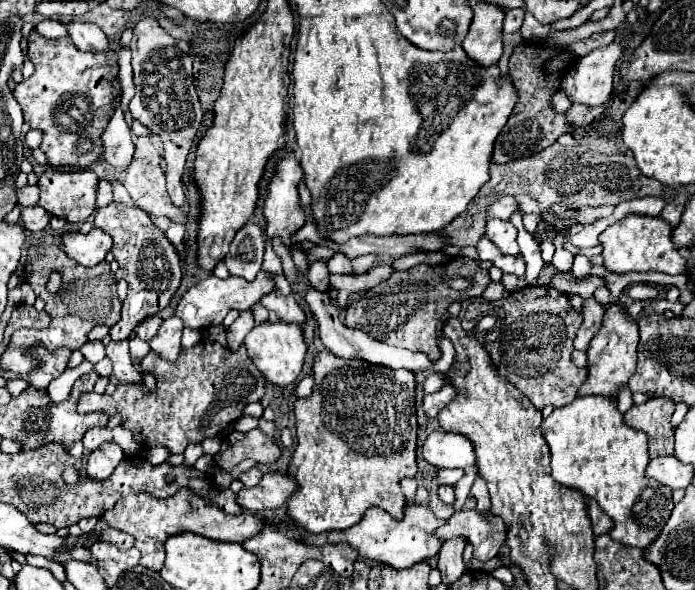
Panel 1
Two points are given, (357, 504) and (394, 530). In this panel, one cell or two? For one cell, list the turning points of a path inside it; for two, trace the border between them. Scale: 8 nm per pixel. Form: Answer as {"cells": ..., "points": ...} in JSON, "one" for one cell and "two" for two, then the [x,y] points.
{"cells":"two","points":[[329,532],[345,531],[357,525],[364,518],[366,511],[372,507],[379,507],[387,511],[394,519],[402,520],[407,505]]}

